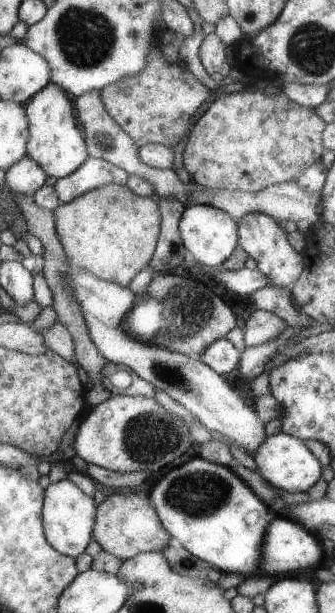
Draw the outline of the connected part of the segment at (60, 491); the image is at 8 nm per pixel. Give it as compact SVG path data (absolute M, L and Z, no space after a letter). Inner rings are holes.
M68 478L50 482L43 489L42 507L43 532L47 542L56 551L75 559L77 555L84 553L84 548L90 541L92 523L95 523L94 511L97 511L94 501L80 489L76 489L76 485L72 485Z

